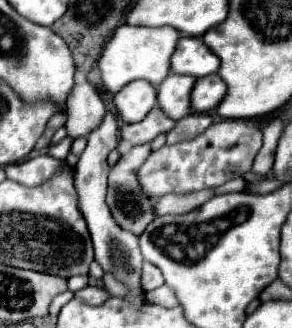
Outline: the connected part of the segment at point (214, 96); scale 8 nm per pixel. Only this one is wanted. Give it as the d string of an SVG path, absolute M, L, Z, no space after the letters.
M207 75L203 79L197 79L191 91L191 109L195 113L213 111L217 103L223 99L225 91L227 91L227 85L219 75Z

